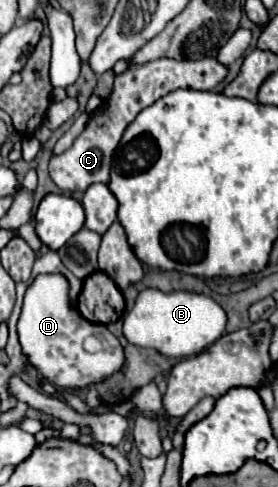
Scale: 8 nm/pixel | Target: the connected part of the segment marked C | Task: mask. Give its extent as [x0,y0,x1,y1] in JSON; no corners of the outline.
[50,57,228,191]

